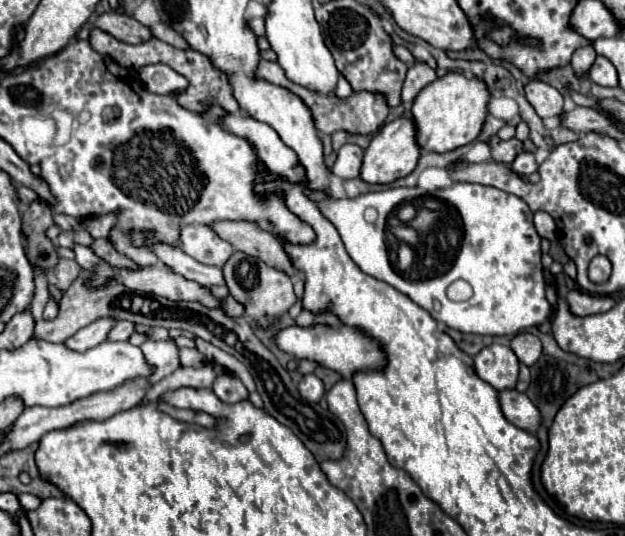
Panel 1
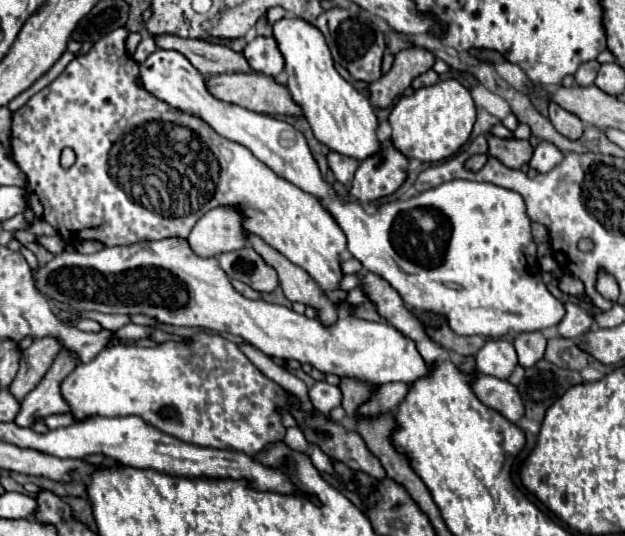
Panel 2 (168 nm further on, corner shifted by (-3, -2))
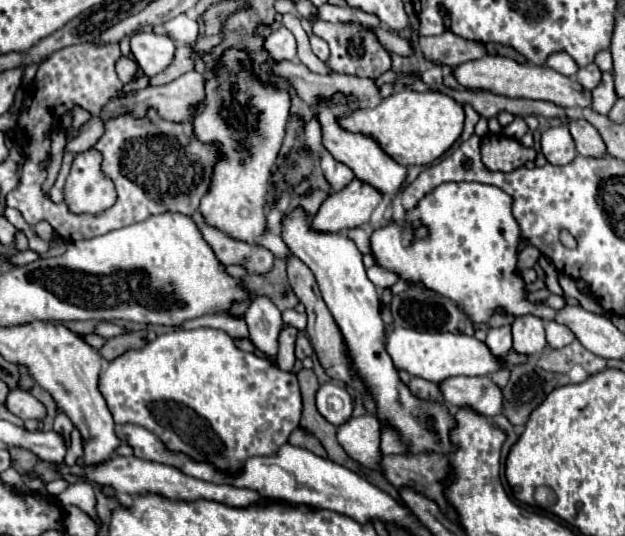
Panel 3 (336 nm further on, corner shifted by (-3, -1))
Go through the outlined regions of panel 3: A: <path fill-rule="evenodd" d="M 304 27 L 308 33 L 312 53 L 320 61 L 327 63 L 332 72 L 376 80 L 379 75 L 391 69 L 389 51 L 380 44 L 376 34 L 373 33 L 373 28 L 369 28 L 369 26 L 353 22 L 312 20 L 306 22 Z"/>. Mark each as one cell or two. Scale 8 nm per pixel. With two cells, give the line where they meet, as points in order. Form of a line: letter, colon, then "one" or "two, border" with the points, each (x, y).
A: two, border (311, 22), (312, 32), (329, 46), (327, 62)

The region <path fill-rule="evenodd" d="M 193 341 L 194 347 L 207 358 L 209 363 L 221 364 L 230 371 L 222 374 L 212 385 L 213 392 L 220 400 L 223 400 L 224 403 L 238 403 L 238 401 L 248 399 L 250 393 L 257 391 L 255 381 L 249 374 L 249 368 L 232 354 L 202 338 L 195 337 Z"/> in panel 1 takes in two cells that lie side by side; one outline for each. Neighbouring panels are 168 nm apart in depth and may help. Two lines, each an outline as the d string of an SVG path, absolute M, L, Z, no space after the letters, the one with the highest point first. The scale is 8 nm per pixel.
M194 338L194 347L201 352L209 363L221 364L228 368L230 372L235 374L243 385L246 386L248 393L254 393L257 391L255 386L255 381L251 374L249 374L249 368L247 368L243 363L239 362L232 354L217 348L214 344L203 340L202 338Z
M232 372L222 374L212 385L213 392L224 403L238 403L238 401L248 399L248 391L243 382Z

